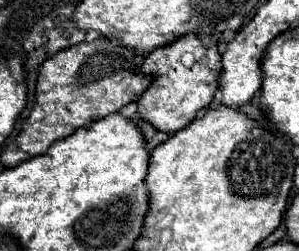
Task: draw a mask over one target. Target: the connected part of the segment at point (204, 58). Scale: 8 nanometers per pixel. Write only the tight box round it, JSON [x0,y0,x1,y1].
[138,34,222,134]

